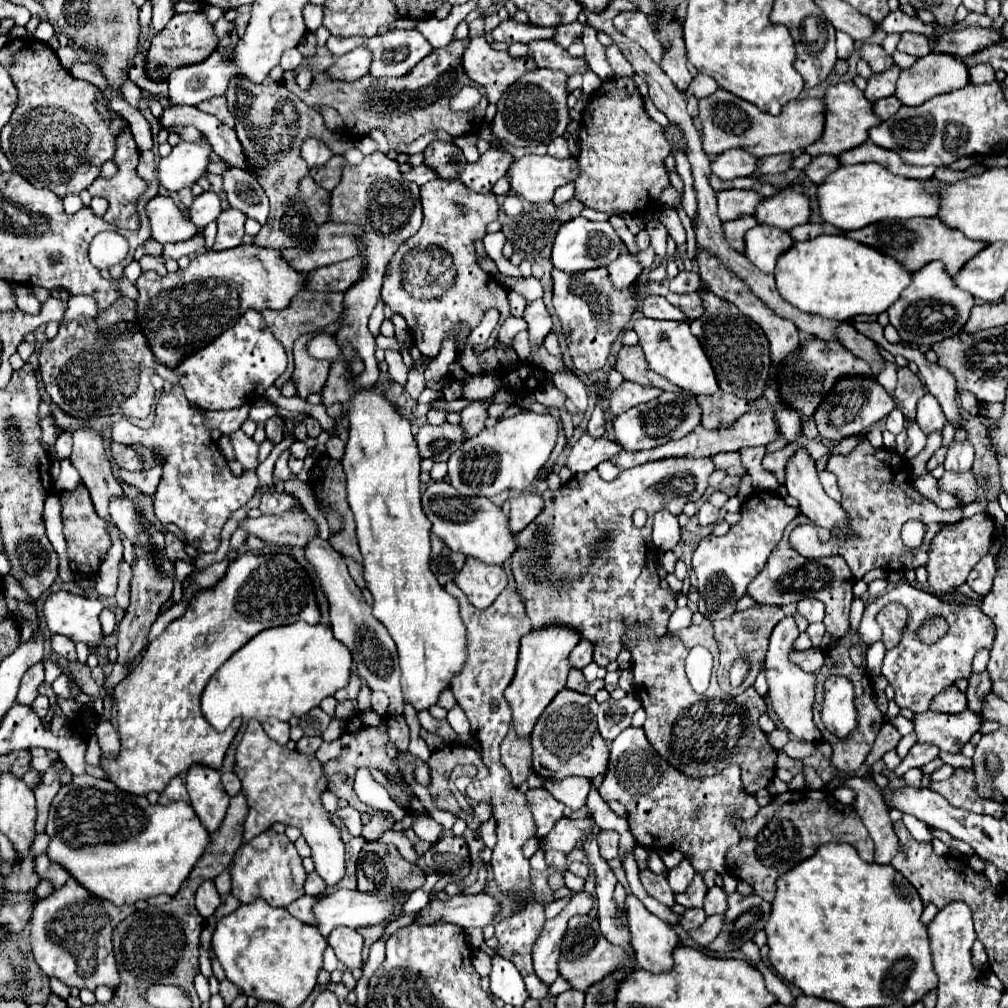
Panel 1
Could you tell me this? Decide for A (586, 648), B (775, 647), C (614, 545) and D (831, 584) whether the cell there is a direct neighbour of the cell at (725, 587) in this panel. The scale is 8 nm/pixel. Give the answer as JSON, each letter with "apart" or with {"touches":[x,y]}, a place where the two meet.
{"A":"apart","B":"apart","C":"apart","D":{"touches":[771,552]}}

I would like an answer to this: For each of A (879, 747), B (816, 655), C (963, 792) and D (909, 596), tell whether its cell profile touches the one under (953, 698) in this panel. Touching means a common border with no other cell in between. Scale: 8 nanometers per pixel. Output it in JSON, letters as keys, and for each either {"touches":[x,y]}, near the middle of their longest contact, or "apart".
{"A":"apart","B":"apart","C":"apart","D":{"touches":[939,693]}}

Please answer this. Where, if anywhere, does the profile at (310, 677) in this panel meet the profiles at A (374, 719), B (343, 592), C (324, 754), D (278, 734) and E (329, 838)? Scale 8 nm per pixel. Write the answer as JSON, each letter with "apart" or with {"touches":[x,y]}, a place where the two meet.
{"A":"apart","B":{"touches":[344,644]},"C":"apart","D":{"touches":[276,718]},"E":{"touches":[255,719]}}

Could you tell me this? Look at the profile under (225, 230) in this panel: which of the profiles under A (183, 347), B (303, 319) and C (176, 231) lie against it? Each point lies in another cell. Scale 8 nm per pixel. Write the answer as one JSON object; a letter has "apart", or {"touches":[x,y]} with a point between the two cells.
{"A":{"touches":[227,249]},"B":"apart","C":"apart"}

